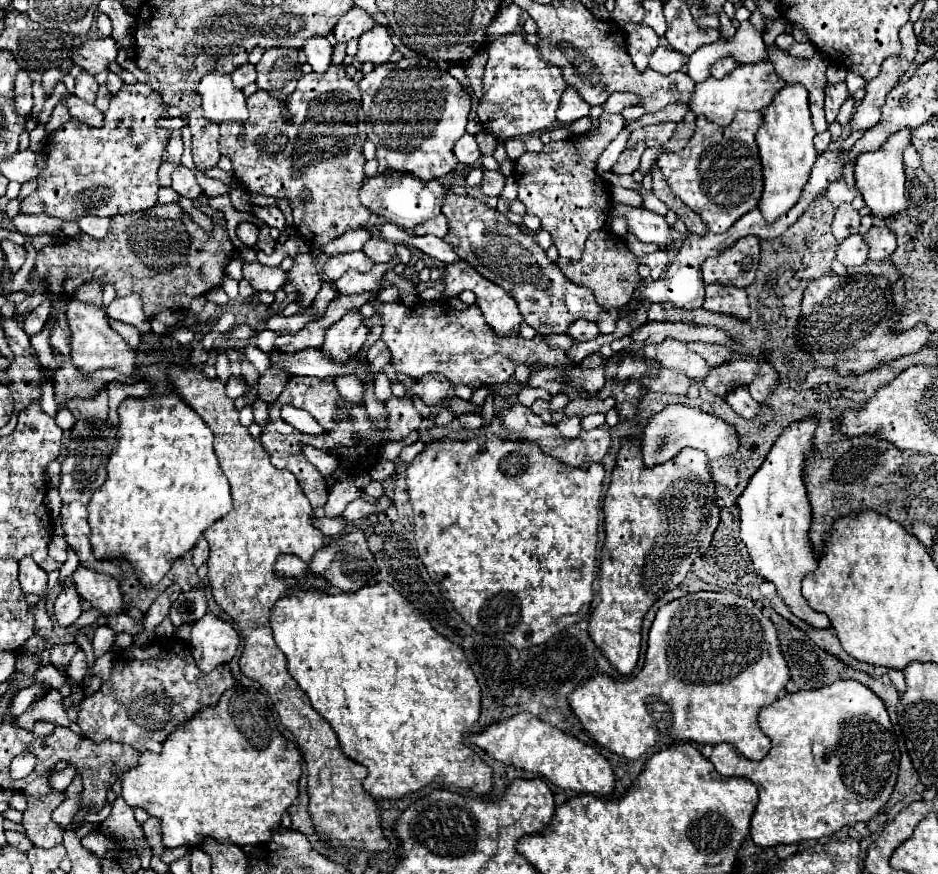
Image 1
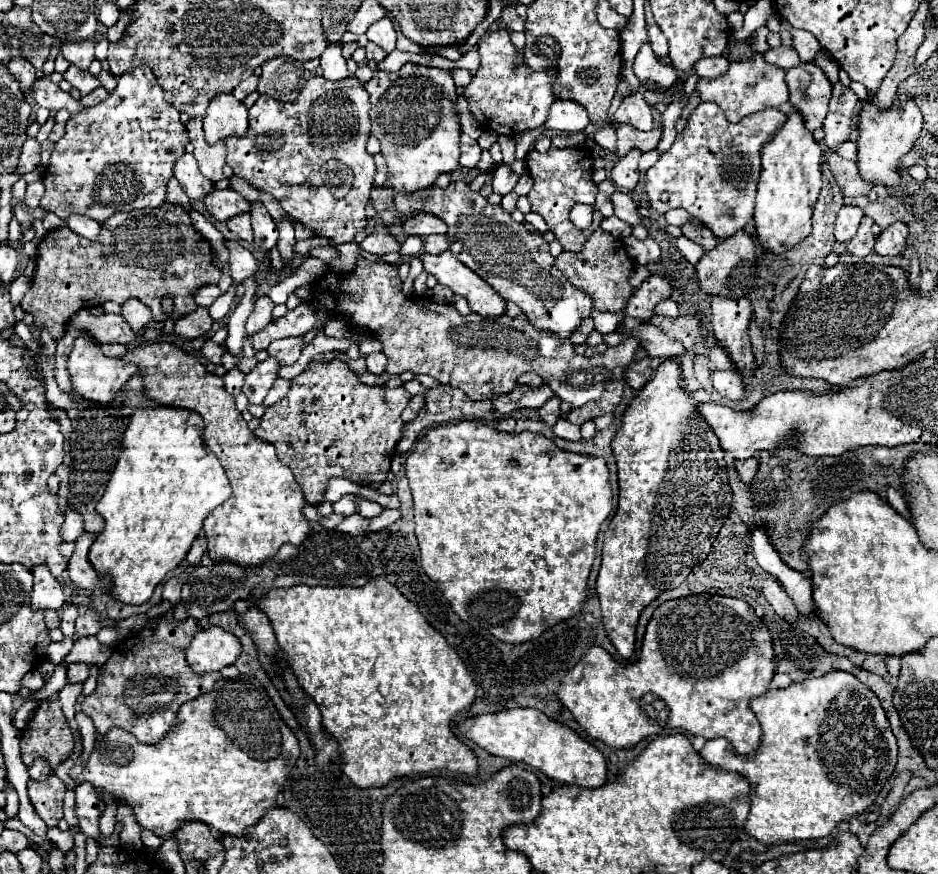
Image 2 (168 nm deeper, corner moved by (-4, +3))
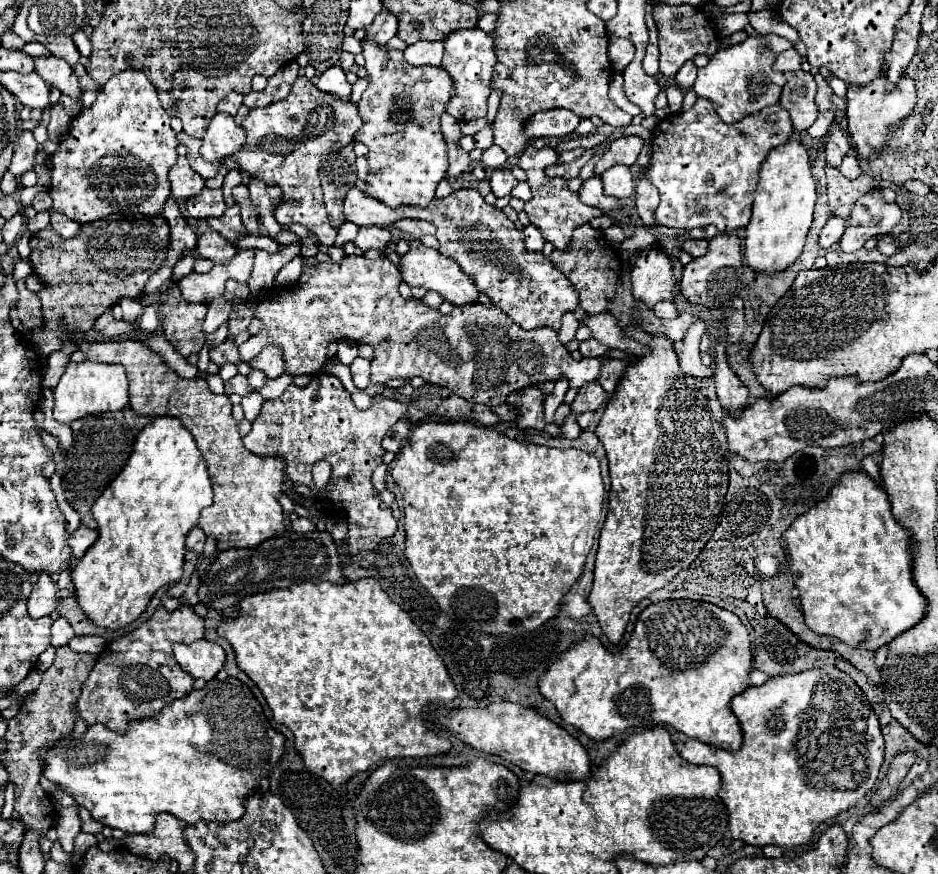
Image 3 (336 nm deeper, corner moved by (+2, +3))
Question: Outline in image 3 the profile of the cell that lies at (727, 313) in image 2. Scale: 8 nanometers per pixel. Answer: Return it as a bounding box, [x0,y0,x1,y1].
[715,340,749,416]

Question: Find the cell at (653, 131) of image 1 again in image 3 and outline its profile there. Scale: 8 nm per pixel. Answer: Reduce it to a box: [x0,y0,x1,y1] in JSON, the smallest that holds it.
[595,136,643,176]

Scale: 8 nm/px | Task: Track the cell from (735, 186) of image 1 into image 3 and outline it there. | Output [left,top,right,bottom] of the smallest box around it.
[647,98,795,234]

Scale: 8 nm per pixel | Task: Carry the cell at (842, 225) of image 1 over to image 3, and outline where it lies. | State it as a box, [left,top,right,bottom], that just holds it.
[819,216,845,250]

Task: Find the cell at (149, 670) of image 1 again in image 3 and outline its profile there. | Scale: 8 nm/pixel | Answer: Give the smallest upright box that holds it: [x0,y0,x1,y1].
[77,606,203,732]

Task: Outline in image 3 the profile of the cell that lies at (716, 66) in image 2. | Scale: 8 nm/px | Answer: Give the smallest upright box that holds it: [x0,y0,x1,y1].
[675,60,697,88]

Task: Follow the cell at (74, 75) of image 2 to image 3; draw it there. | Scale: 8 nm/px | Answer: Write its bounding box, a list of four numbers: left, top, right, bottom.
[35,56,81,100]

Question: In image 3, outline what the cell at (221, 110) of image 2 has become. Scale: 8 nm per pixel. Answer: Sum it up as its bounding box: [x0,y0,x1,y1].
[201,114,245,162]

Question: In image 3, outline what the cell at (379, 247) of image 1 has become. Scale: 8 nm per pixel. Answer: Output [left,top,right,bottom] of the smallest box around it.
[353,226,391,250]

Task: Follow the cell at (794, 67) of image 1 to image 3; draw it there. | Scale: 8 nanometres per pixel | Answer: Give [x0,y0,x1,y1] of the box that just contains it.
[779,70,817,132]

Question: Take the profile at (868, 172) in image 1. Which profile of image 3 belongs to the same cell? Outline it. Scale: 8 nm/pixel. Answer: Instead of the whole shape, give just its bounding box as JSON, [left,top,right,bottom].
[847,74,915,160]

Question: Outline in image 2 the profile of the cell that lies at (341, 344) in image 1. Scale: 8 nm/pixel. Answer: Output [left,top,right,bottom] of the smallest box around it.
[253,356,411,506]

